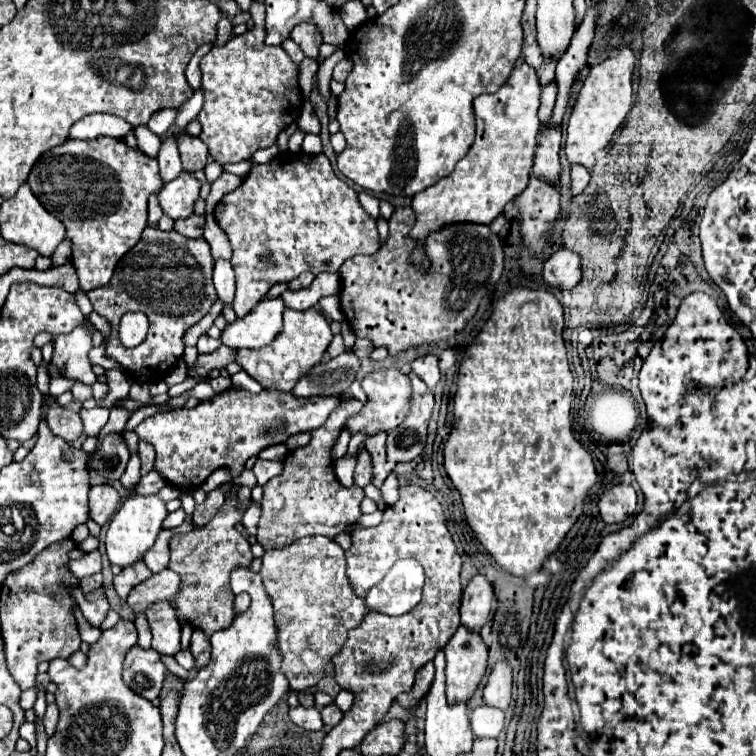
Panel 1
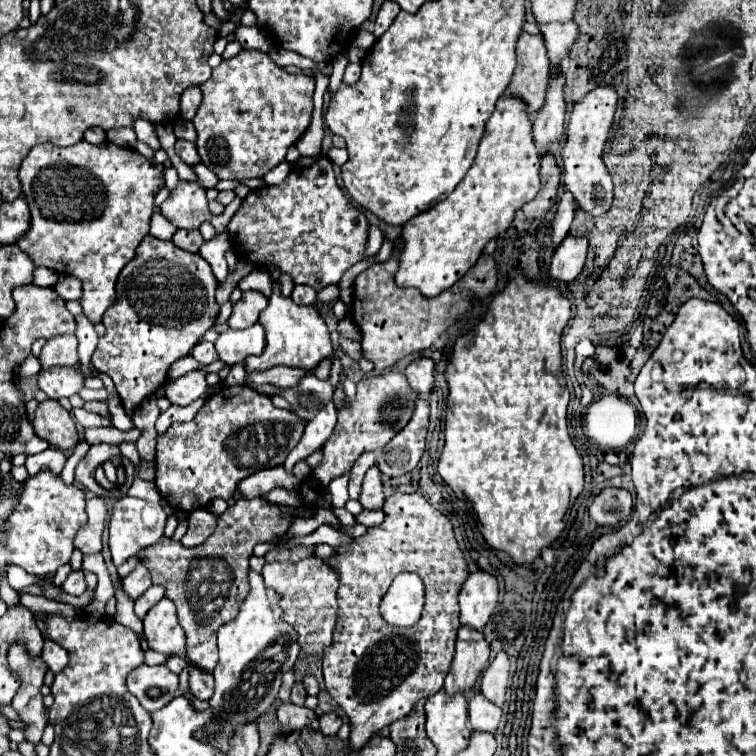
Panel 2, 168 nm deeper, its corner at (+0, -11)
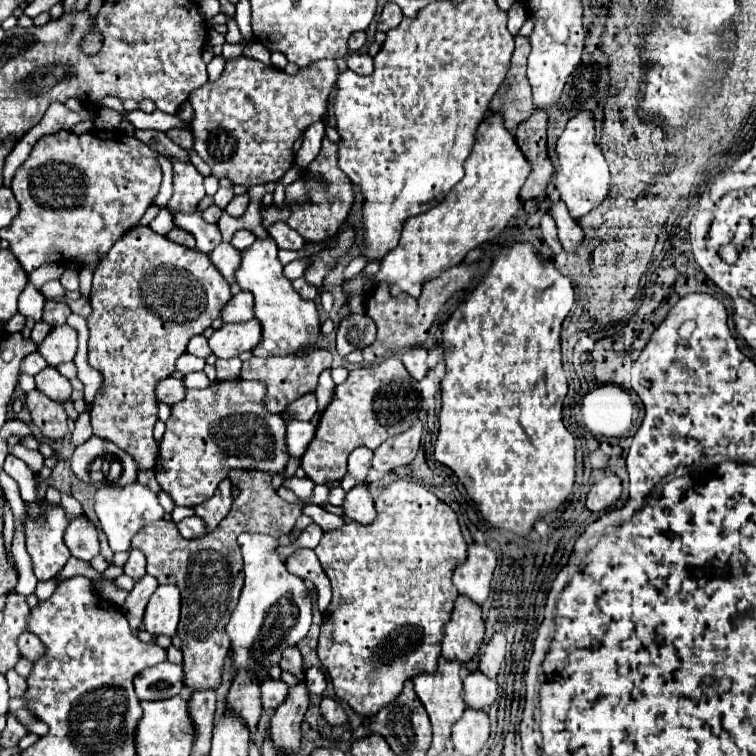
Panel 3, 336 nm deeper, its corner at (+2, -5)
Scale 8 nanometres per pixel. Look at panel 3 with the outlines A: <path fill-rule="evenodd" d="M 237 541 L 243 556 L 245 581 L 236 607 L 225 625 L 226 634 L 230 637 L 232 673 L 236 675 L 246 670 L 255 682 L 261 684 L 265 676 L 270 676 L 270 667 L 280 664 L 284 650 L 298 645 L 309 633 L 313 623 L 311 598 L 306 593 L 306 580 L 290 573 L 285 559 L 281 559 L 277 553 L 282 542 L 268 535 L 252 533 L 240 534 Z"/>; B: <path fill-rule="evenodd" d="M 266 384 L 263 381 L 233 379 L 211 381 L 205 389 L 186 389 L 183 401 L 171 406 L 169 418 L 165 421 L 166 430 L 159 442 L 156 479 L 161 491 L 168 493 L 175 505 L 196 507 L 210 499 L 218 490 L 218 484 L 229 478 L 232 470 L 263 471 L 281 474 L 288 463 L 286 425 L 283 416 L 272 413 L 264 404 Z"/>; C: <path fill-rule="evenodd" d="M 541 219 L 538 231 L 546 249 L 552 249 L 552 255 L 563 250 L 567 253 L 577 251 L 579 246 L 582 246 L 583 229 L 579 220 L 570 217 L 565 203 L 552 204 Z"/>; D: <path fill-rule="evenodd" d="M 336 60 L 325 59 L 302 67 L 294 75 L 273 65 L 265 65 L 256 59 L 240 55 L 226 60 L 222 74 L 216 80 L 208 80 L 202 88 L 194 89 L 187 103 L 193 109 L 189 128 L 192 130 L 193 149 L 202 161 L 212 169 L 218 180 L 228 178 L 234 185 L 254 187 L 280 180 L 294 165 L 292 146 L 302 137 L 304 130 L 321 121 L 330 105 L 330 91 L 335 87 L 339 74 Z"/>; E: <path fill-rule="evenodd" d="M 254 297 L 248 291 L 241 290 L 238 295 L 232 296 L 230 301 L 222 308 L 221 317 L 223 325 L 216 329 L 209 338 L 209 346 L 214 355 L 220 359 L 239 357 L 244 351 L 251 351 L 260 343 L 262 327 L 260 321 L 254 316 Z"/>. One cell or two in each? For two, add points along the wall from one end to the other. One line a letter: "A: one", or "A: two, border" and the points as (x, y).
A: one
B: one
C: two, border (548, 212), (554, 220), (557, 229), (556, 236), (562, 250)
D: one
E: two, border (254, 318), (240, 322), (224, 323)

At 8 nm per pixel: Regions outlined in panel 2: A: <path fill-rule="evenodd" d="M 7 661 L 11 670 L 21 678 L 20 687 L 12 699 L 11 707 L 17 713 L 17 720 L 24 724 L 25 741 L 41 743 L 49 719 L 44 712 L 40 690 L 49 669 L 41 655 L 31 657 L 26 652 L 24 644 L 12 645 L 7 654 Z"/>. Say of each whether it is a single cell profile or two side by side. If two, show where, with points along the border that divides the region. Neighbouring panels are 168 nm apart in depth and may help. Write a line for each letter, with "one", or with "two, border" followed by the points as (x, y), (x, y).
A: one

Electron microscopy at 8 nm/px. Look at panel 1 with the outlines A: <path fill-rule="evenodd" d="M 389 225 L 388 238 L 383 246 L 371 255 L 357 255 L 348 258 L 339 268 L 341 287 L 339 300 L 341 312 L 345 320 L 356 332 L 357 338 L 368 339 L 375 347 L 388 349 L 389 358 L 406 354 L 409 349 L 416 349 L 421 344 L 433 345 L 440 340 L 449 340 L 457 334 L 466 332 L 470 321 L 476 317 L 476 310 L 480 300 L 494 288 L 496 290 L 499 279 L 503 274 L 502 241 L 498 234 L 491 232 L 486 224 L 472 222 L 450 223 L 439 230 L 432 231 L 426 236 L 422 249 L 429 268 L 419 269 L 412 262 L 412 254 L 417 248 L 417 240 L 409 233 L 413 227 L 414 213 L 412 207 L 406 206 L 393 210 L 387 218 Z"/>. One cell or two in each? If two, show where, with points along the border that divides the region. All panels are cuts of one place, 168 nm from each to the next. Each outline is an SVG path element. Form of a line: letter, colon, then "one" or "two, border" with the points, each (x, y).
A: one

